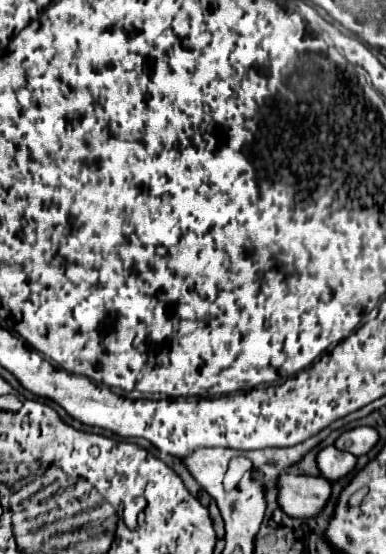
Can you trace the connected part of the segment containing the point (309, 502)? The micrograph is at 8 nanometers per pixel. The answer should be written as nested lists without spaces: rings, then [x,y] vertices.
[[[281,474],[277,478],[277,504],[291,518],[313,518],[329,494],[331,484],[323,476]]]

